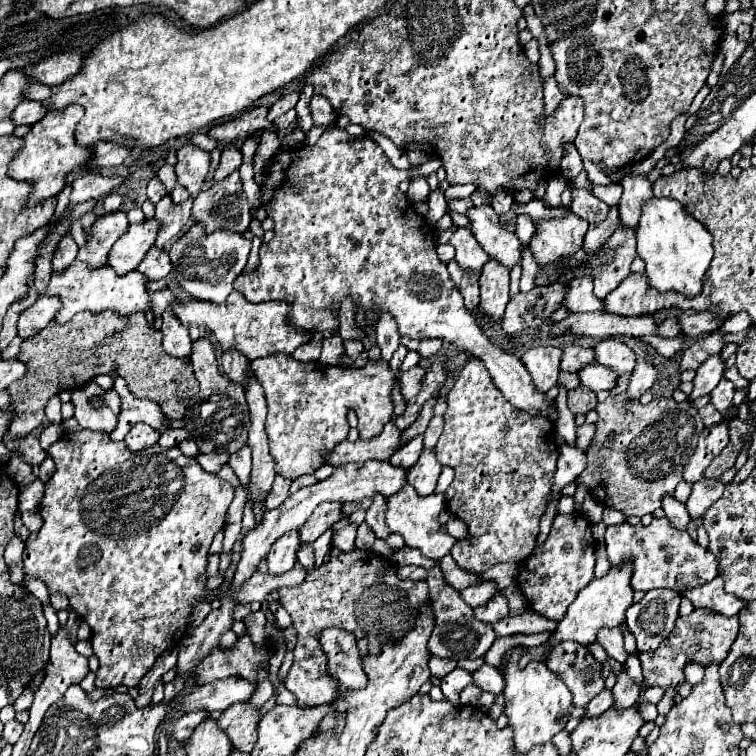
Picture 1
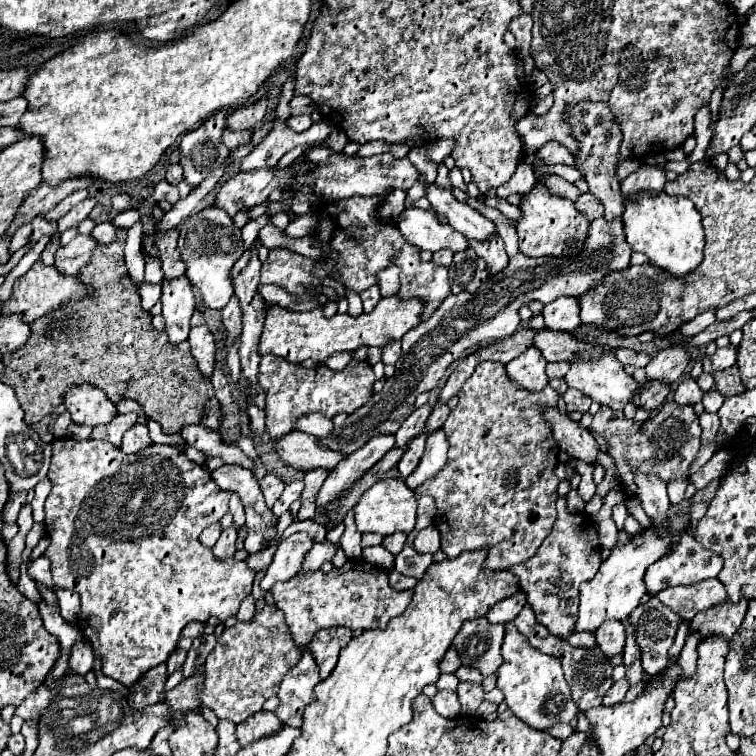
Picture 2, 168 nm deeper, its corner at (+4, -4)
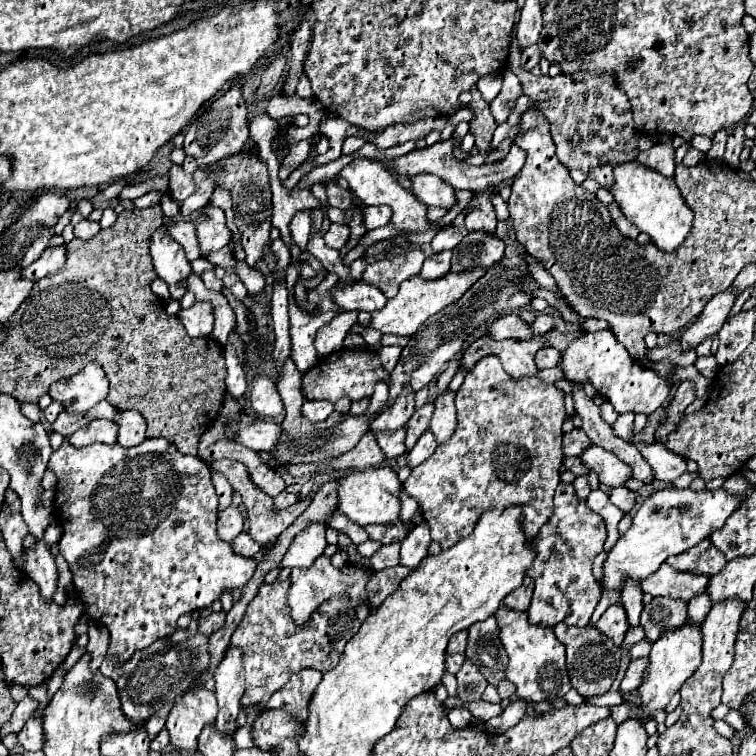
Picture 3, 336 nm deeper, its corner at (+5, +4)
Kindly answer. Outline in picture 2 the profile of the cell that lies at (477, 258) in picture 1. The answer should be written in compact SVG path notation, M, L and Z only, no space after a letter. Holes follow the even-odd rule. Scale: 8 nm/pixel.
M416 207L402 211L398 219L398 229L406 237L406 241L426 251L450 249L454 253L460 253L470 249L468 239L462 233L454 231L450 225L440 223L434 213Z

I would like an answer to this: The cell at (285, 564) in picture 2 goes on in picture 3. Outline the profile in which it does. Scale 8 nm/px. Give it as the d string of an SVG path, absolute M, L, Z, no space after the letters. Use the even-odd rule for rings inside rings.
M309 523L309 527L303 529L291 543L289 551L285 553L281 561L281 567L303 567L305 569L313 565L313 559L321 557L327 547L325 529L327 527L323 523Z

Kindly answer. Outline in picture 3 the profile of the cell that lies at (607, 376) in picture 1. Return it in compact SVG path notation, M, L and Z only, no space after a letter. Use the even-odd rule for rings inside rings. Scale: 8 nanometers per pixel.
M611 331L587 333L575 339L563 353L563 367L567 379L591 383L599 395L603 395L607 401L611 401L611 405L615 405L617 413L651 415L671 395L671 387L667 387L665 381L657 377L653 369L647 369L641 361L635 361Z

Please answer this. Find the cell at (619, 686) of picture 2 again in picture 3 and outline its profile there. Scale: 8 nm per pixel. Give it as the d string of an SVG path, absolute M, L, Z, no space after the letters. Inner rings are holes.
M649 657L633 659L633 661L629 663L629 667L627 667L627 673L625 673L623 681L621 681L621 689L623 689L623 691L633 691L633 689L637 689L637 687L641 685L641 681L643 681L643 675L645 675L647 667L649 667Z

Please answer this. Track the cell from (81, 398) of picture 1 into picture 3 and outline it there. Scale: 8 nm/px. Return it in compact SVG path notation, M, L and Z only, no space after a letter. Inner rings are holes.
M89 363L77 375L51 385L51 399L59 401L69 413L83 413L103 401L109 393L109 381L99 363Z

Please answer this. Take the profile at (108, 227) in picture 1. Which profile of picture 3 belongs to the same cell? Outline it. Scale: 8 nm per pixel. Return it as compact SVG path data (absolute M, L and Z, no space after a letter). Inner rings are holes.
M47 247L41 257L21 271L23 279L39 281L49 273L55 273L65 263L65 247Z

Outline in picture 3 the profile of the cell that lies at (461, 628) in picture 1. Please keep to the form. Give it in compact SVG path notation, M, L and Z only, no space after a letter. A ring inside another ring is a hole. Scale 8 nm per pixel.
M491 615L487 621L469 627L469 641L465 655L477 665L477 669L483 673L489 685L499 687L499 683L505 679L505 667L509 659L499 639L495 615Z

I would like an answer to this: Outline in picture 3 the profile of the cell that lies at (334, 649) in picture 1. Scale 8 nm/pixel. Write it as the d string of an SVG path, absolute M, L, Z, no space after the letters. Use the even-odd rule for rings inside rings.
M289 579L275 581L271 585L263 583L255 599L249 603L243 621L239 623L239 627L231 637L231 645L243 649L247 691L241 703L245 705L267 703L271 695L289 681L289 675L301 669L311 667L321 673L333 669L339 661L345 643L361 627L355 609L349 607L349 599L329 599L329 603L323 603L321 611L317 611L317 615L313 615L313 619L309 619L305 627L297 627L297 623L293 623L287 617L289 611L287 591L289 591ZM349 611L353 611L353 619Z

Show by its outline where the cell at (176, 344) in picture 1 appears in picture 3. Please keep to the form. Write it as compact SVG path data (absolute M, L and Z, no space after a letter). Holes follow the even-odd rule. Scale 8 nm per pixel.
M165 225L153 231L149 253L157 275L169 285L171 297L181 299L185 295L185 277L191 273L191 267L183 247L169 235Z

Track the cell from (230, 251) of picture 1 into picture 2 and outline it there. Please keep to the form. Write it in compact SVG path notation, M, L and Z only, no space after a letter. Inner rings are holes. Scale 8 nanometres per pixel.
M204 207L202 211L190 215L178 225L180 239L178 239L178 251L180 259L186 263L186 277L190 285L198 291L202 297L202 303L210 309L222 309L234 295L232 285L232 267L242 255L242 233L232 223L226 211L218 211L214 207Z

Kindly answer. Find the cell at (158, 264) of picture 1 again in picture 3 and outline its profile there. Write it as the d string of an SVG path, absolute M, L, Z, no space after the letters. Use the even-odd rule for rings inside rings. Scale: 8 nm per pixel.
M177 221L177 223L169 225L169 231L181 243L181 247L185 249L189 261L195 261L195 259L201 257L199 247L197 247L197 233L195 233L195 227L191 225L191 221L189 223L187 221Z

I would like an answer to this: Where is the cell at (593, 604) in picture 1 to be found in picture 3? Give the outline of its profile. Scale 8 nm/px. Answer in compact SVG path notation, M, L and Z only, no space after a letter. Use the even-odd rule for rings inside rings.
M669 487L653 493L635 513L629 531L619 537L617 545L609 553L603 567L605 577L601 589L621 589L625 577L633 577L637 581L649 577L667 557L691 549L693 545L701 543L701 539L707 539L713 531L721 529L741 501L741 495L727 493L723 487L717 491Z

